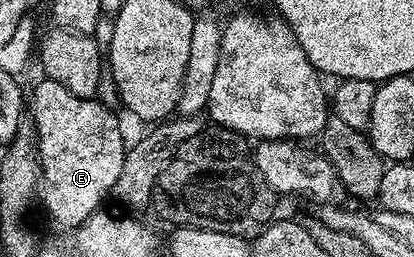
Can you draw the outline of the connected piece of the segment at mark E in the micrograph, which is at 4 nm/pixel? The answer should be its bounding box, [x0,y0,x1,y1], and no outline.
[28,79,128,231]

